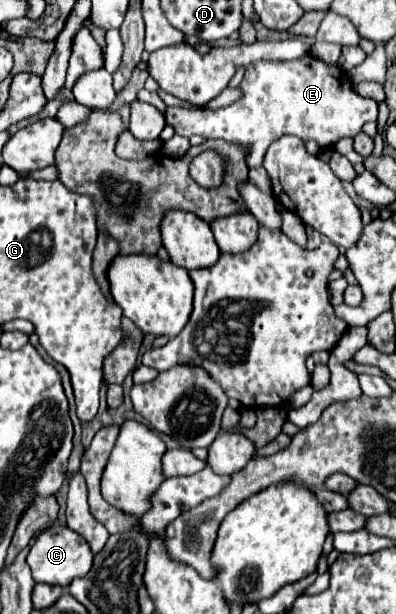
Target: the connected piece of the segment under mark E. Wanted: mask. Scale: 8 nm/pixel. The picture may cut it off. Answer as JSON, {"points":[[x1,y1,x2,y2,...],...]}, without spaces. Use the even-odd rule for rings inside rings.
{"points":[[312,55,282,63,254,63,246,69,246,77,238,89,242,91,242,97,216,111,168,107,166,123,170,123,182,137,200,135,204,139,250,145,248,165,262,167,268,147,278,137,294,135,302,141,316,141,320,147,332,147,344,137,356,137,364,123,378,119,378,103,360,97,342,67,326,65]]}

